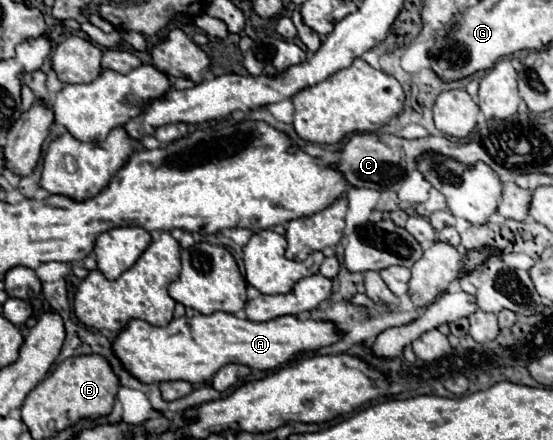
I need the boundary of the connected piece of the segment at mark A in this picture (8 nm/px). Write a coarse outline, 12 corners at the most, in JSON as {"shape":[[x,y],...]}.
{"shape":[[226,312],[130,320],[112,340],[142,384],[276,368],[338,340],[330,322]]}

